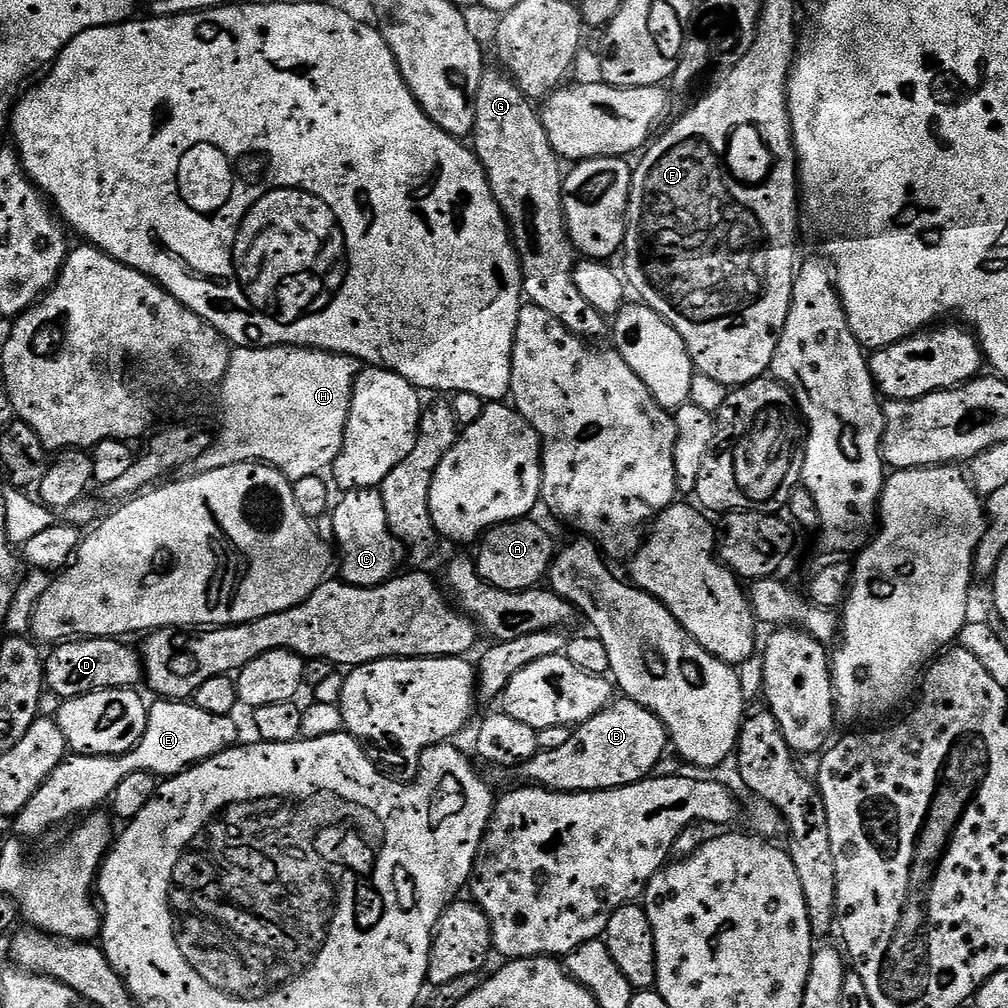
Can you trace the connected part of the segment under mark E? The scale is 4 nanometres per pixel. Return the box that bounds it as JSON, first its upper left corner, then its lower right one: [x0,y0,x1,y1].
[14,698,241,841]

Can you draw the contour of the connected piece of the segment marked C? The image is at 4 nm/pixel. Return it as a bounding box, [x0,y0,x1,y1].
[330,488,398,588]

